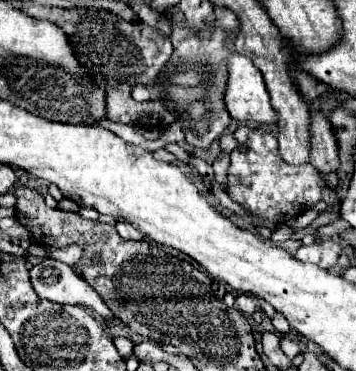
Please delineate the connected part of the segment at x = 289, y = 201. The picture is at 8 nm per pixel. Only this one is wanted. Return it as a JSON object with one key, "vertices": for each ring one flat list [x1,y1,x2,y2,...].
{"vertices":[[238,127,234,137,238,139,240,147,230,153,228,195,254,215,282,225,290,221,290,217,312,209,320,201,324,189,332,189,330,181,310,163,292,167,290,163,282,161,282,155,278,153,278,139,272,133,264,133,262,129,254,127]]}

